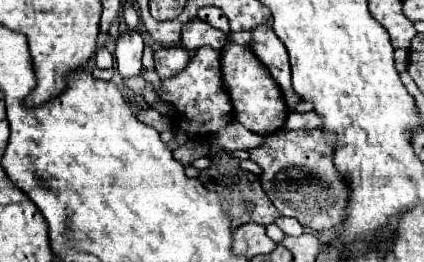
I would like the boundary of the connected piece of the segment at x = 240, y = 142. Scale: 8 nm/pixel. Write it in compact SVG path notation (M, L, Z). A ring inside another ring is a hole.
M230 121L222 133L212 135L210 143L216 143L228 151L236 151L236 149L252 149L264 143L262 135L256 135L252 131L248 131L244 125L240 125L238 121Z

